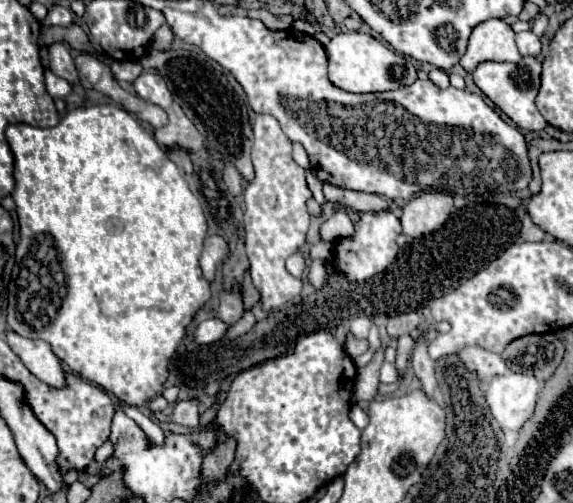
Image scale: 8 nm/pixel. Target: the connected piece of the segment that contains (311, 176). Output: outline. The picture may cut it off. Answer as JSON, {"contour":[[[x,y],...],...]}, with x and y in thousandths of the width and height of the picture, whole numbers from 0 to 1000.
{"contour":[[[534,336],[534,360],[538,360],[538,372],[541,372],[541,380],[545,380],[545,388],[548,388],[548,396],[562,408],[562,404],[569,404],[569,396],[565,396],[565,384],[562,384],[562,360],[551,352],[551,344],[545,344],[545,336]]]}

